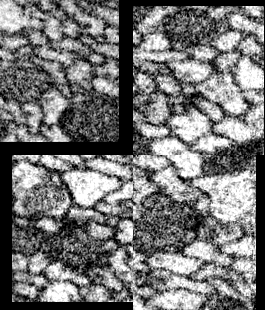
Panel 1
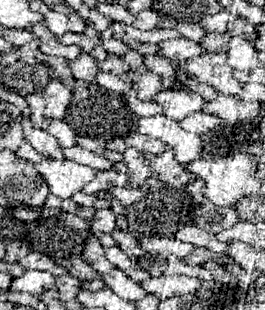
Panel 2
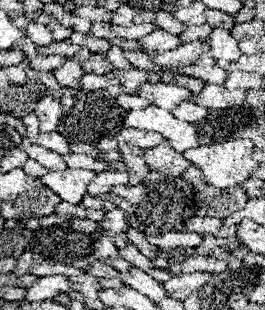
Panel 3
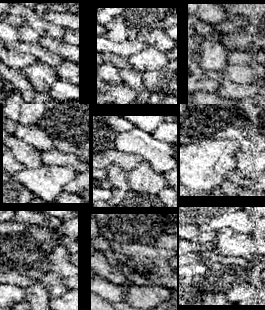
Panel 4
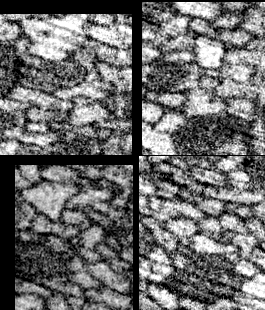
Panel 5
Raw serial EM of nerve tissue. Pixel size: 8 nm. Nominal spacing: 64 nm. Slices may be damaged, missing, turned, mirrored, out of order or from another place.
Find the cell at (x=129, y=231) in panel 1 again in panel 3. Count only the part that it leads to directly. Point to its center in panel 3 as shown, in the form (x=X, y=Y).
(x=115, y=222)

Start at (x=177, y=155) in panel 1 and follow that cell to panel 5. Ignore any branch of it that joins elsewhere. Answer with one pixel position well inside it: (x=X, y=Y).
(x=161, y=146)

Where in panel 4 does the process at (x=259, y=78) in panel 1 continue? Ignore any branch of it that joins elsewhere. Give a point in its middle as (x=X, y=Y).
(x=213, y=56)

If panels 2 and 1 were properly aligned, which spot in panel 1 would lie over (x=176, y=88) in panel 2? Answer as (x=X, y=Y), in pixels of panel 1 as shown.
(x=177, y=109)

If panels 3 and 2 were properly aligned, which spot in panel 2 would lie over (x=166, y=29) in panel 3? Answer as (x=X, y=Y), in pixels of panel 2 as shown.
(x=179, y=38)

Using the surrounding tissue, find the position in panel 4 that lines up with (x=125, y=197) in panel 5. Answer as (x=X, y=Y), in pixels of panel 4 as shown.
(x=116, y=197)

